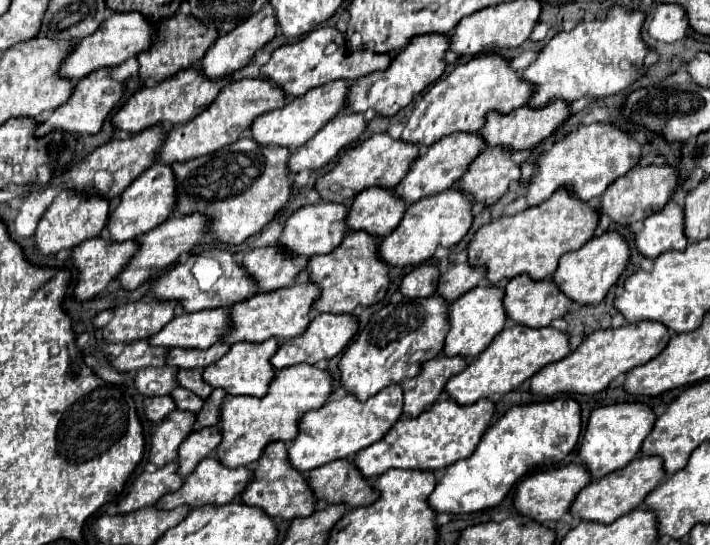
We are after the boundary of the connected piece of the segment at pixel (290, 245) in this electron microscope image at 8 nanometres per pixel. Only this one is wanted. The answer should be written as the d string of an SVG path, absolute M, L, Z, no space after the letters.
M320 201L316 205L304 205L286 219L278 245L284 251L296 253L296 255L306 255L306 257L326 255L342 243L344 233L346 233L346 215L348 215L348 207L340 203Z

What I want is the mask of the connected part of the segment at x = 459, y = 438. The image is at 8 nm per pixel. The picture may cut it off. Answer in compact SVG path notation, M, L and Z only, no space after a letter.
M442 397L432 407L422 411L418 417L406 419L402 417L390 429L390 433L382 437L382 441L358 451L352 461L366 479L374 479L386 473L388 469L418 469L418 471L446 469L448 465L472 455L492 415L494 403L490 399L480 399L472 405L458 405L456 401Z

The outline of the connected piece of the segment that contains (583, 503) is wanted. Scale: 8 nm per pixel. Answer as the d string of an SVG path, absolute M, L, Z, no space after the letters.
M634 457L626 467L610 473L608 477L602 477L598 481L588 483L572 501L570 513L578 515L580 521L592 521L592 523L612 523L618 517L634 511L644 497L658 487L658 483L664 479L664 467L660 457Z

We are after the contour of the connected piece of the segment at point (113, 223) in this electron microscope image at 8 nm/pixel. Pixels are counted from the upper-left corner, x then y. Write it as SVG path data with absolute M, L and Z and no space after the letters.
M154 163L152 167L148 167L142 175L138 175L120 195L120 203L116 209L110 211L106 229L108 229L108 237L110 241L122 243L122 241L134 241L140 235L152 231L156 225L164 223L170 213L174 211L174 173L168 165L160 165Z

